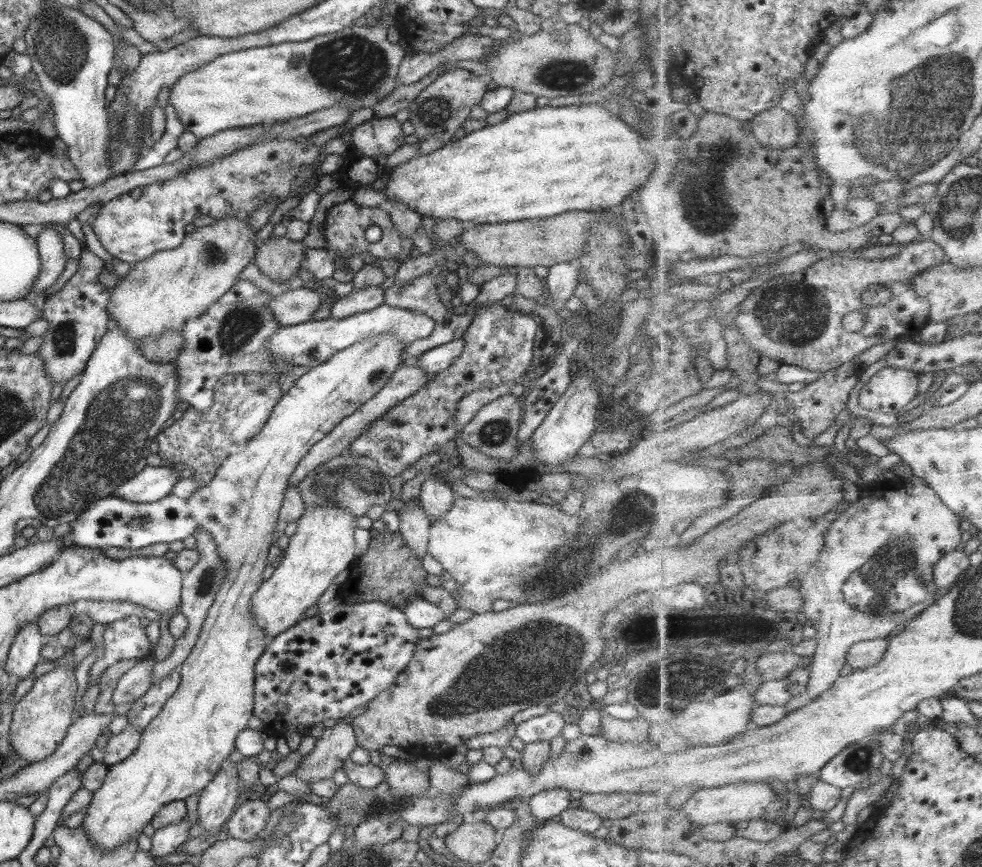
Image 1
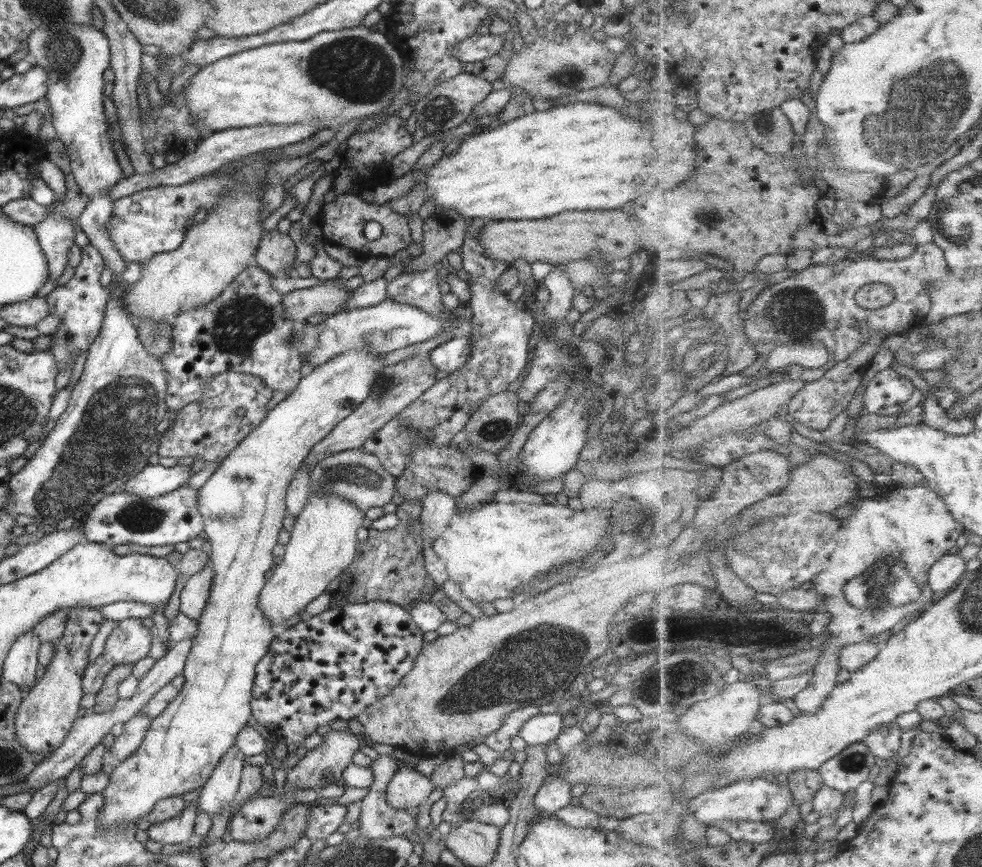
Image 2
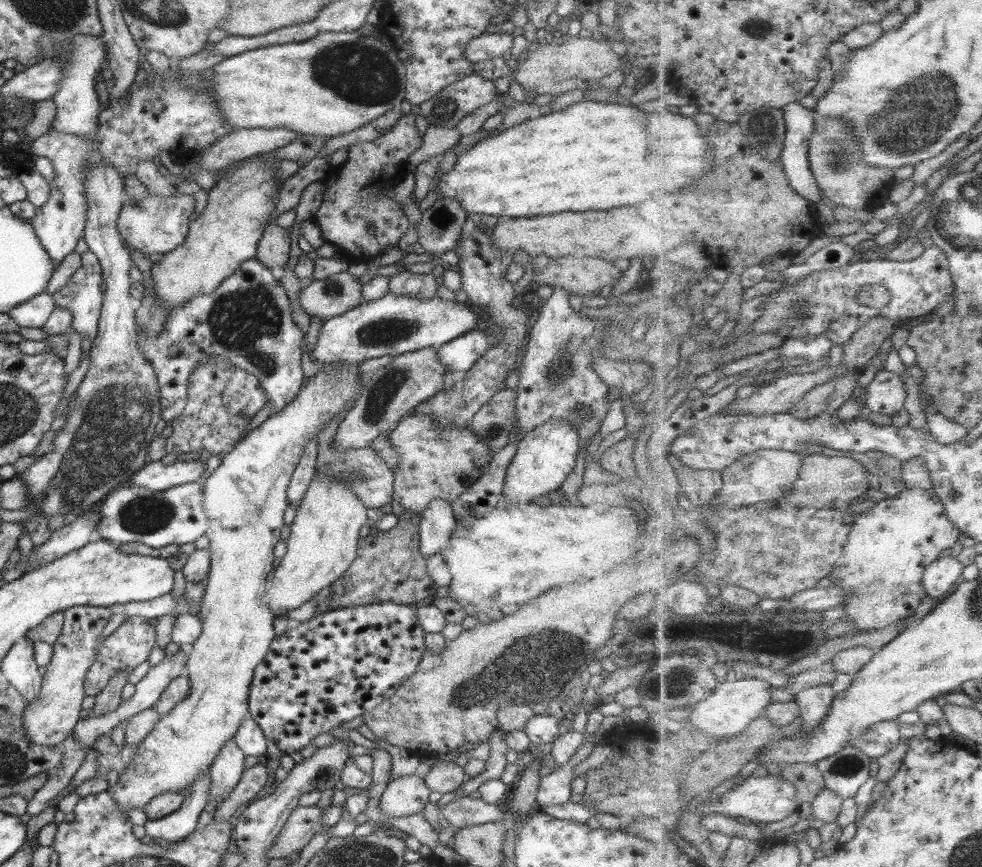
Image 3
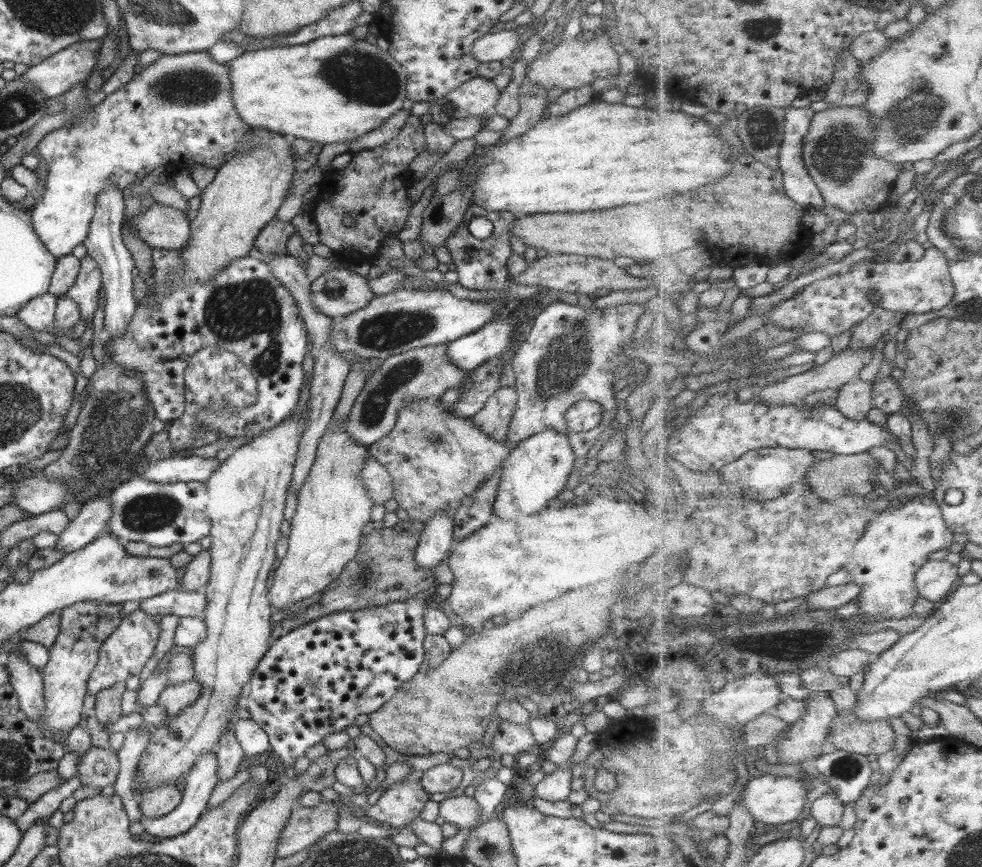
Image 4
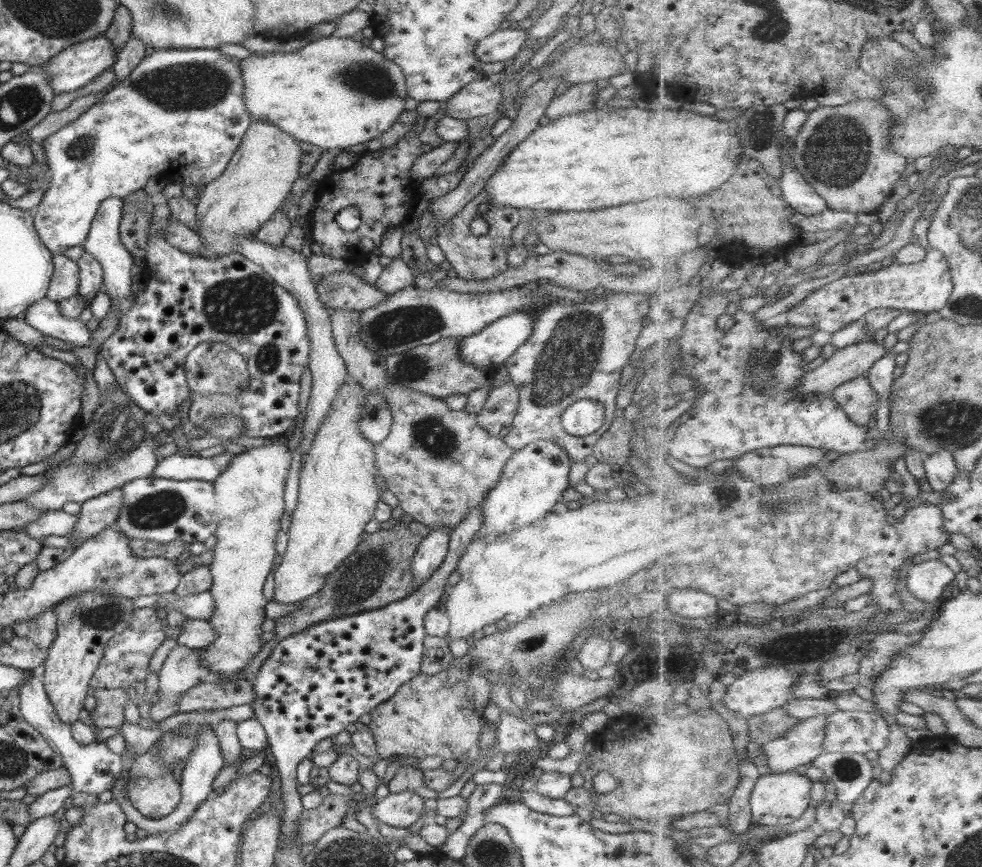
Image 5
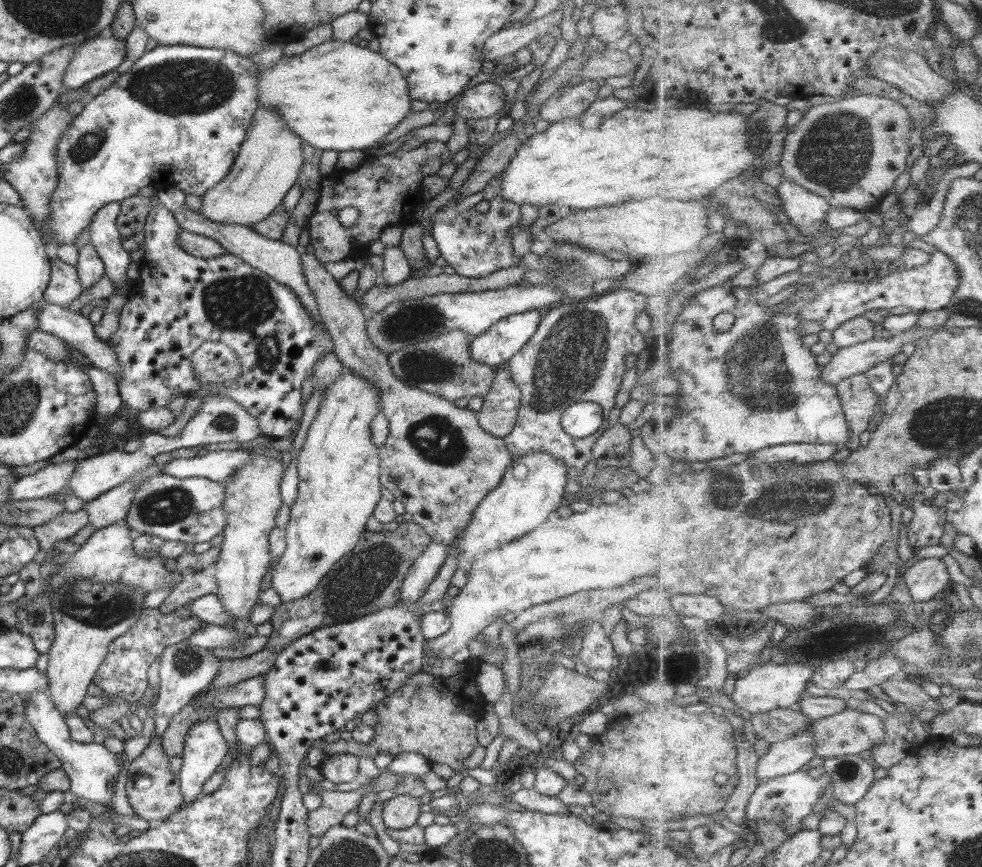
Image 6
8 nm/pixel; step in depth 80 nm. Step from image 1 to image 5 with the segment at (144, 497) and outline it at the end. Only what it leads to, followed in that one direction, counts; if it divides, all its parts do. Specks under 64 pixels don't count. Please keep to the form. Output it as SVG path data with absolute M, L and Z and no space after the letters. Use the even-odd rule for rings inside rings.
M215 450L207 458L179 456L177 453L154 463L151 476L171 480L198 480L213 482L231 463L232 454Z

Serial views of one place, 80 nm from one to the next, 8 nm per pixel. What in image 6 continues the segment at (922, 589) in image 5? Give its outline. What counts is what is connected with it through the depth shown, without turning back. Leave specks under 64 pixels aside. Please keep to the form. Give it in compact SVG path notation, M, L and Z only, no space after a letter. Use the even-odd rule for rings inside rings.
M937 557L916 562L905 571L903 579L915 602L930 602L939 592L948 591L952 585L945 562Z

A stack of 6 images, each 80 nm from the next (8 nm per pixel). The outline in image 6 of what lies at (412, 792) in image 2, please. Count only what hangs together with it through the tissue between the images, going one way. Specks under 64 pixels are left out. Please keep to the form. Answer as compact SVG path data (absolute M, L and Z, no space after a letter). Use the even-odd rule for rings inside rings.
M407 794L396 795L383 802L381 818L387 830L403 830L415 825L419 816L419 800Z

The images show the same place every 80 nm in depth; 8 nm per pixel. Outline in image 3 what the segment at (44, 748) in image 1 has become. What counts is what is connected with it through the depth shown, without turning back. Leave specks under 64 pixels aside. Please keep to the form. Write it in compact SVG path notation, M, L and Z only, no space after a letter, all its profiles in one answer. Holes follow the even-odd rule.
M70 606L63 611L61 634L52 645L52 657L45 665L39 694L29 702L22 713L22 727L26 737L35 744L58 745L72 734L79 720L81 700L85 698L85 673L96 659L97 638L109 622L113 607Z

